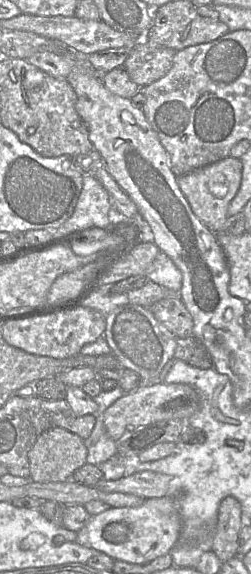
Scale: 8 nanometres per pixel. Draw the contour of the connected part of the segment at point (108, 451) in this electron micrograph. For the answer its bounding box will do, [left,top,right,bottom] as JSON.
[85,414,118,465]

